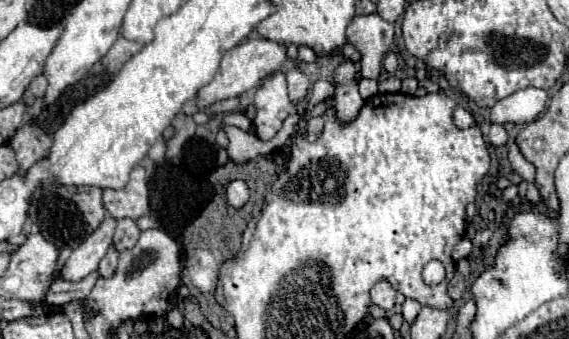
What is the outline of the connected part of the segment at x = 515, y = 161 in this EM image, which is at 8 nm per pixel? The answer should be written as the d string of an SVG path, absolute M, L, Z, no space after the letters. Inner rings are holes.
M509 142L509 162L513 166L513 170L527 182L533 182L535 180L535 168L531 162L527 162L523 156L521 156L521 150L517 148L515 142Z

